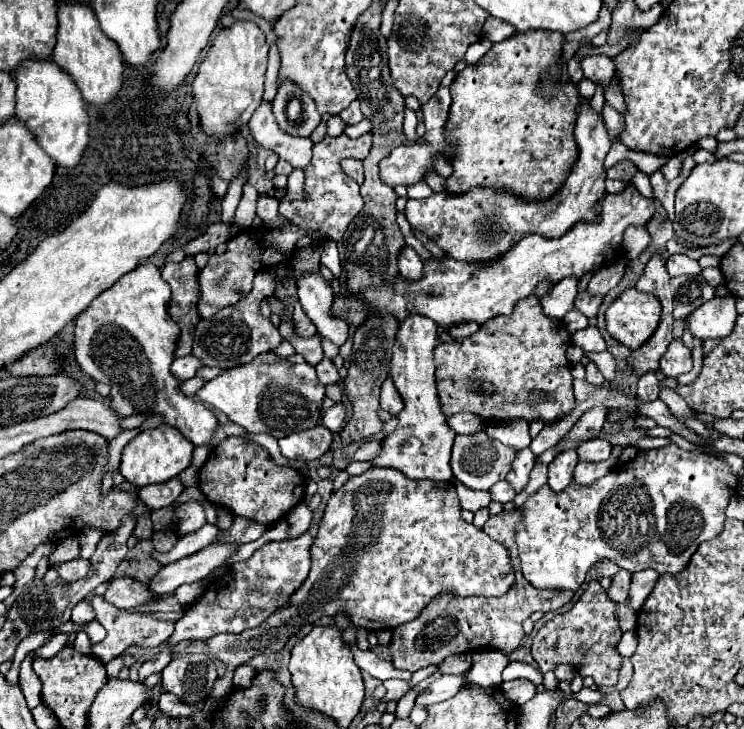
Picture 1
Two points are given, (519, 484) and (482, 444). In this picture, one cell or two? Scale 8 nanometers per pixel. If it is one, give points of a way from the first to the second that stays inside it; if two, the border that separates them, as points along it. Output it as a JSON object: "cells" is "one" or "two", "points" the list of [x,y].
{"cells":"two","points":[[505,480],[505,478],[508,476],[508,473],[512,470],[512,463],[514,462],[517,451]]}

